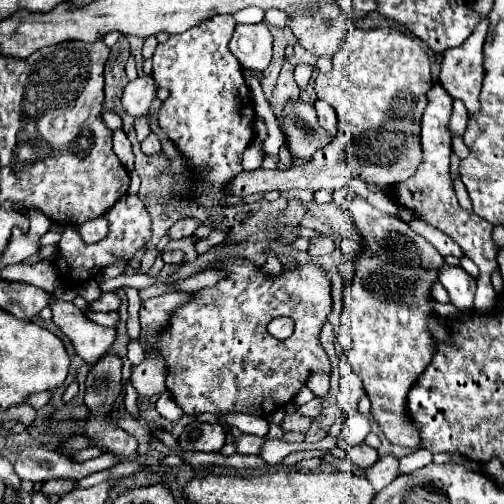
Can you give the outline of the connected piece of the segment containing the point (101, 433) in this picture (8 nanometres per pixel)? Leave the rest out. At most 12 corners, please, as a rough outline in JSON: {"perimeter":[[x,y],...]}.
{"perimeter":[[120,356],[86,376],[84,434],[102,452],[138,456],[136,438],[110,422],[122,392]]}

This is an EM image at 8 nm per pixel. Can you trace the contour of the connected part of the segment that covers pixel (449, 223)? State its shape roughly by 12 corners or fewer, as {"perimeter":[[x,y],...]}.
{"perimeter":[[428,90],[424,162],[394,186],[418,218],[436,226],[480,270],[474,310],[496,304],[490,222],[460,208],[450,172],[452,98]]}

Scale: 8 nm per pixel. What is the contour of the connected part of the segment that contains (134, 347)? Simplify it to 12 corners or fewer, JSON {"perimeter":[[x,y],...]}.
{"perimeter":[[137,340],[128,345],[127,357],[133,366],[144,359],[144,351]]}

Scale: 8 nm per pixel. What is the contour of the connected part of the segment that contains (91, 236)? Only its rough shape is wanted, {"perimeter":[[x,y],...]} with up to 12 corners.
{"perimeter":[[106,216],[84,222],[78,228],[80,238],[86,244],[106,238]]}

